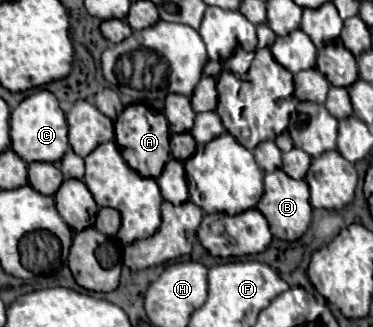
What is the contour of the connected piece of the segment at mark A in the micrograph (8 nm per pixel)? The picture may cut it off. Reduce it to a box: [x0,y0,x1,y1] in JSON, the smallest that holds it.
[114,104,170,178]

